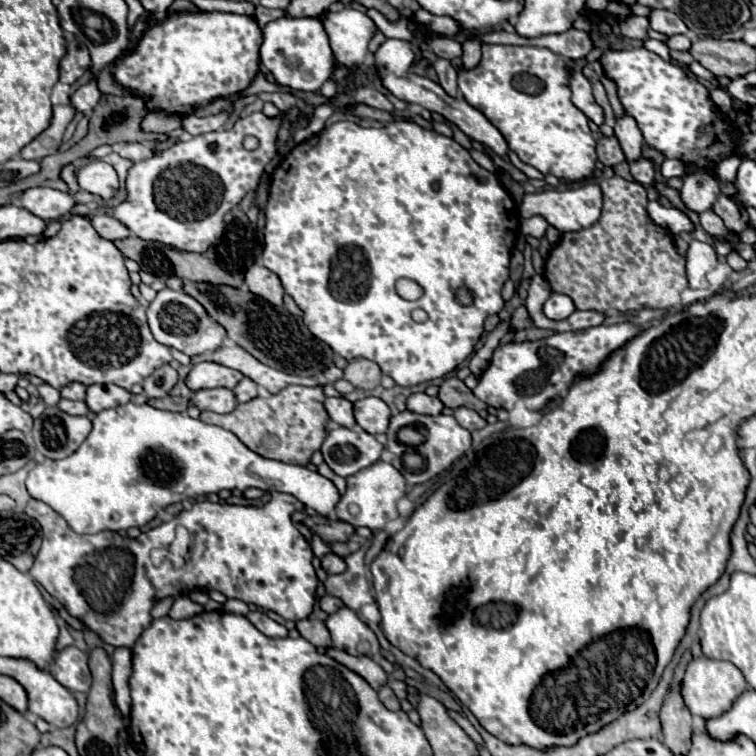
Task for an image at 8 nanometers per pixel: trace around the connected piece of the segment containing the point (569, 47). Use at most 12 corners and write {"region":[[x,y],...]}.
{"region":[[569,28],[561,34],[531,38],[571,58],[585,58],[593,48],[589,32]]}

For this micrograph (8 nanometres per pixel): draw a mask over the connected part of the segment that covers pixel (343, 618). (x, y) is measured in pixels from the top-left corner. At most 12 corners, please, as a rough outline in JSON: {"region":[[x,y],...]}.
{"region":[[347,606],[325,624],[333,648],[357,656],[361,642],[377,638]]}

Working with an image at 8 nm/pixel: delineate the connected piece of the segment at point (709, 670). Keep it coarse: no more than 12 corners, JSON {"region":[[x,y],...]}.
{"region":[[705,656],[689,662],[683,700],[717,718],[745,690],[741,670]]}

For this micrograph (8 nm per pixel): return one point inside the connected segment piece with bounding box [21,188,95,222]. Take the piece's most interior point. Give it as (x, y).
(49, 204)

